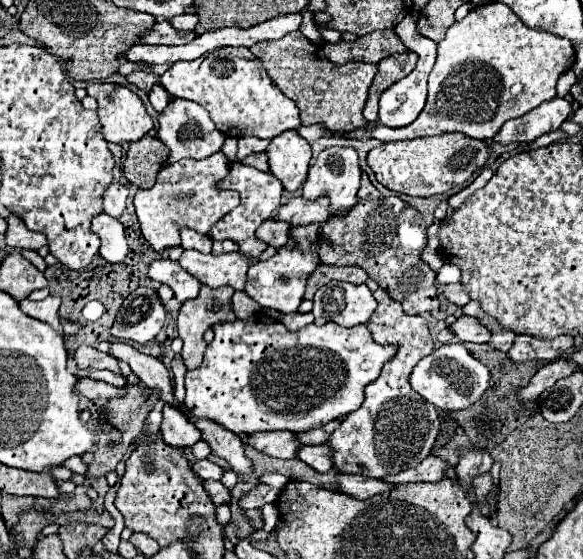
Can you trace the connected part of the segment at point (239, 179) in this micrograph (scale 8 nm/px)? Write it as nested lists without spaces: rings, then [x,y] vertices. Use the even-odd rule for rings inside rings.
[[[232,164],[230,166],[230,174],[220,182],[222,188],[230,188],[230,190],[238,190],[240,192],[240,204],[230,210],[224,218],[220,218],[214,228],[210,230],[210,238],[214,240],[234,240],[238,242],[240,246],[240,252],[242,254],[248,254],[248,256],[260,256],[260,252],[266,250],[266,242],[258,240],[256,238],[256,228],[274,214],[274,208],[280,206],[280,196],[282,196],[282,182],[278,182],[278,178],[274,178],[272,174],[268,172],[260,172],[260,170],[254,170],[252,166],[246,166],[246,164]]]

